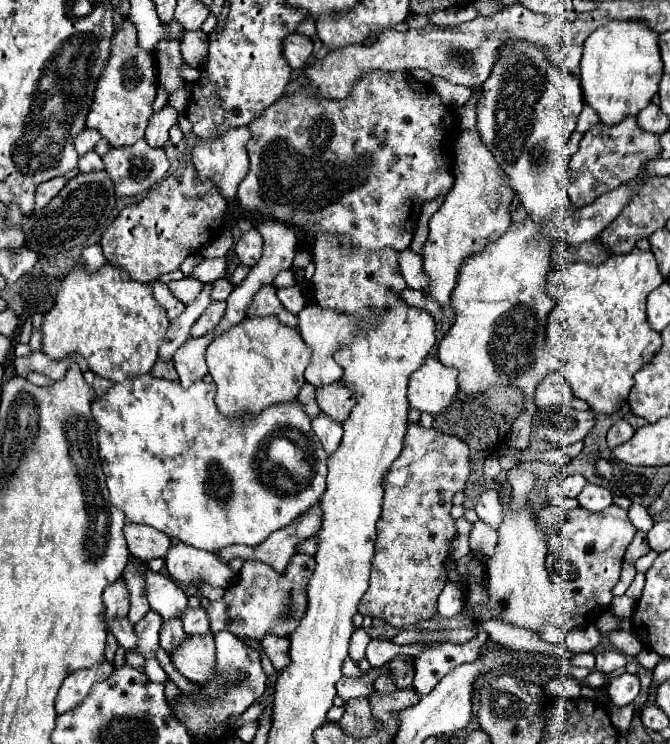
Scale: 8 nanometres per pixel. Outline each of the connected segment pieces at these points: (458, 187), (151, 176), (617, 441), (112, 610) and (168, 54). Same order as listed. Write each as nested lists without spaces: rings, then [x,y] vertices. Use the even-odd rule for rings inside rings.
[[[464,130],[462,136],[454,144],[456,164],[454,176],[456,184],[448,192],[440,210],[430,218],[430,236],[424,246],[424,270],[430,278],[430,286],[424,290],[428,292],[444,310],[444,322],[436,328],[438,340],[448,332],[452,326],[452,290],[456,286],[456,276],[462,260],[468,254],[480,252],[488,242],[500,238],[510,226],[510,204],[512,204],[512,190],[504,186],[504,178],[500,178],[500,168],[492,158],[488,146],[484,146],[480,134],[476,130]]]
[[[146,140],[122,148],[110,146],[102,160],[118,196],[134,196],[150,190],[170,168],[164,150],[148,146]]]
[[[620,418],[614,426],[610,426],[610,430],[608,430],[608,446],[610,448],[614,448],[614,446],[620,446],[622,442],[626,442],[628,438],[632,438],[632,434],[634,434],[634,428],[624,420],[624,418]]]
[[[124,578],[112,582],[104,588],[102,600],[106,606],[106,622],[112,618],[126,618],[126,614],[130,610],[130,594],[128,594]]]
[[[162,42],[154,50],[156,54],[156,70],[158,70],[158,82],[166,88],[166,92],[174,92],[180,84],[180,66],[182,66],[182,52],[178,42]]]

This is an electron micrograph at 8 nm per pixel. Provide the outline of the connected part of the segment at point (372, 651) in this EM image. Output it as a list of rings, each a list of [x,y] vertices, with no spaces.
[[[373,639],[367,646],[366,658],[372,667],[380,667],[397,655],[416,657],[427,645],[399,646],[389,640]]]

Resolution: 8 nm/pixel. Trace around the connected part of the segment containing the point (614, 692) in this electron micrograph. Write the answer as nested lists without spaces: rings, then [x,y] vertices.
[[[624,672],[622,676],[612,678],[612,682],[606,686],[606,692],[608,692],[608,696],[612,698],[612,702],[616,706],[626,706],[638,696],[640,680],[638,680],[636,674]]]

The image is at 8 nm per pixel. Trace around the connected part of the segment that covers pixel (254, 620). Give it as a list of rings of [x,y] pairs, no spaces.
[[[294,554],[290,558],[288,566],[284,568],[284,572],[276,572],[272,566],[260,564],[256,560],[244,562],[236,582],[230,588],[226,588],[226,594],[218,602],[212,602],[206,610],[212,634],[228,630],[234,636],[238,636],[240,640],[256,640],[256,642],[262,642],[264,634],[276,634],[276,636],[288,638],[292,634],[292,630],[296,630],[296,626],[300,626],[300,618],[304,614],[304,608],[308,608],[306,584],[308,584],[308,578],[312,576],[312,570],[314,570],[314,558],[306,556],[306,554]]]

